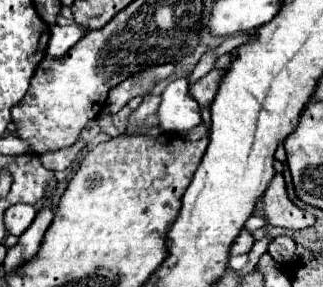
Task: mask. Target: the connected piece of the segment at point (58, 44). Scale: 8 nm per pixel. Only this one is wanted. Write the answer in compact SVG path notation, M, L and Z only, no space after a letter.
M54 25L54 27L50 29L50 41L48 41L46 53L52 55L52 57L60 57L60 55L64 55L72 45L76 45L86 33L88 33L88 29L86 29L86 27L80 27L80 25L68 25L68 27Z

